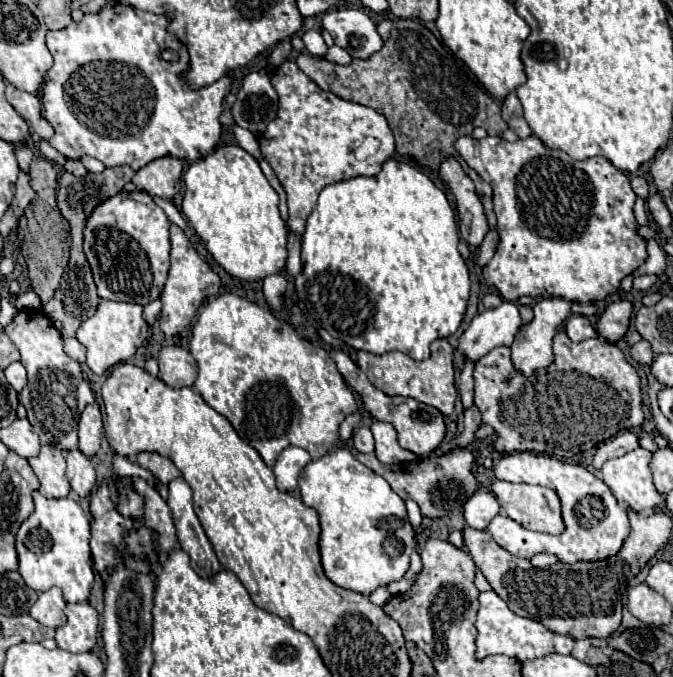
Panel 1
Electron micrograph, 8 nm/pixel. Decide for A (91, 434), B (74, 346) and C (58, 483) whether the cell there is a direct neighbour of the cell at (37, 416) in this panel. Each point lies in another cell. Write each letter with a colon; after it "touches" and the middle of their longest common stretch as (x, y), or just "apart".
A: touches (78, 422)
B: touches (69, 355)
C: touches (54, 445)

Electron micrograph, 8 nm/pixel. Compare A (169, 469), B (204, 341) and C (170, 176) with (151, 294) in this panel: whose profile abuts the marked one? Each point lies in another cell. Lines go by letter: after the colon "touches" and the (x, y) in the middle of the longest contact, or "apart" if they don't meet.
A: apart
B: apart
C: touches (145, 192)

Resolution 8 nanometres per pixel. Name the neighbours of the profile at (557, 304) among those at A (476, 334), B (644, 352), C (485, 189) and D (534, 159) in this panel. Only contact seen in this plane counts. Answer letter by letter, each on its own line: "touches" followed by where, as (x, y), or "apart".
A: touches (515, 334)
B: apart
C: apart
D: touches (554, 296)

